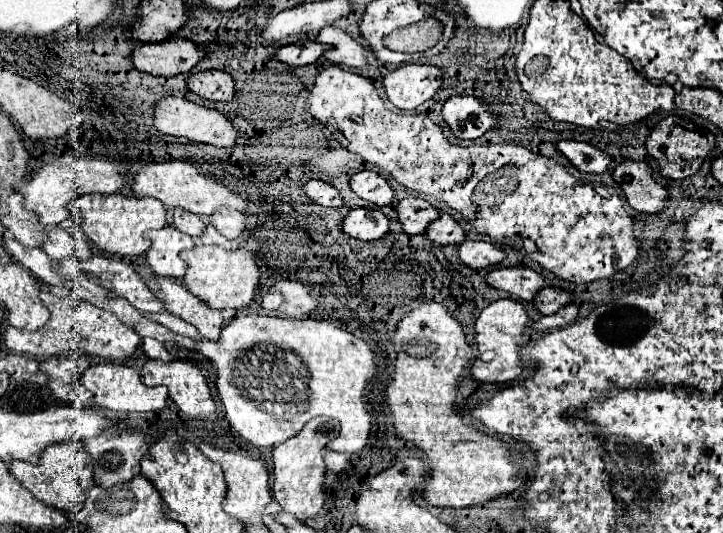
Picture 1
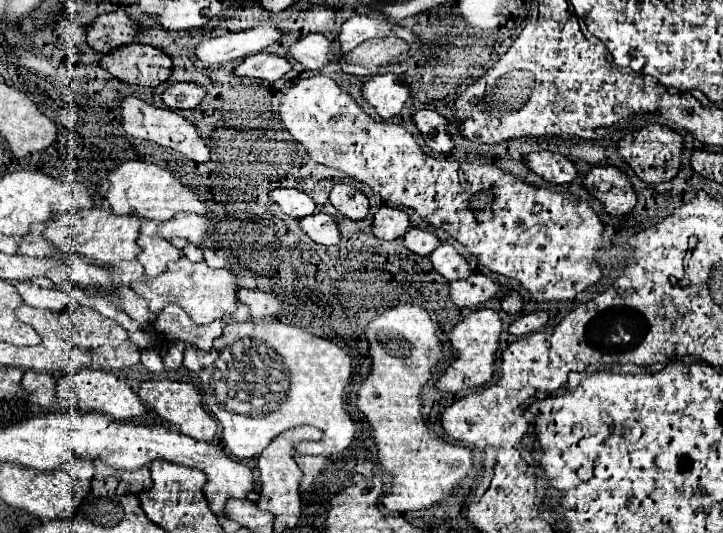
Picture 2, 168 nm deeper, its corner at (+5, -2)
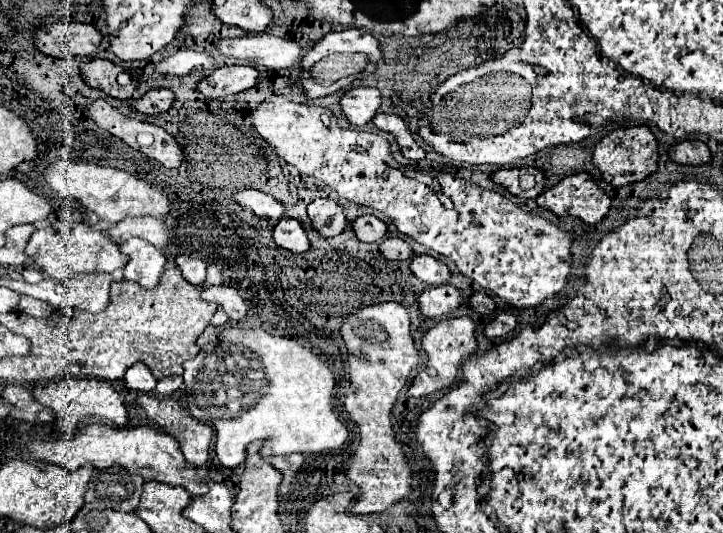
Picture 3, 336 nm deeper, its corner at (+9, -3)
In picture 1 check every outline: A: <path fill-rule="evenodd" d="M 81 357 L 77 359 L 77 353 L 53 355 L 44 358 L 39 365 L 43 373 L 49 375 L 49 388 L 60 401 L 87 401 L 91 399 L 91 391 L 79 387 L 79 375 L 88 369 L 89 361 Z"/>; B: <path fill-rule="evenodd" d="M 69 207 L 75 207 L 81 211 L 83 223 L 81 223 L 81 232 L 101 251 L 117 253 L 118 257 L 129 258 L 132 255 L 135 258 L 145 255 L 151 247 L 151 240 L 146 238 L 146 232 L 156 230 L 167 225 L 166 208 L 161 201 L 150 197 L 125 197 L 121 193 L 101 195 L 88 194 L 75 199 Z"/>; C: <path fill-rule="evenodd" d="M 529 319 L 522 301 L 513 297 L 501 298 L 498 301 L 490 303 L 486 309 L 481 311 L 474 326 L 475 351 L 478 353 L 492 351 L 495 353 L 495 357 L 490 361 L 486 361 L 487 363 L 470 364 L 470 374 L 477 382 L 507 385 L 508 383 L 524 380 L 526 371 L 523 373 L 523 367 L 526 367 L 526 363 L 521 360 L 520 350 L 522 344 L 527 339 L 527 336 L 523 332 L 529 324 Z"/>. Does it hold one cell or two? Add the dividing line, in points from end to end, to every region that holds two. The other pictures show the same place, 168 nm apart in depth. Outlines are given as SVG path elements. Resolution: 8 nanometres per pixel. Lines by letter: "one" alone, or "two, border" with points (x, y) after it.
A: one
B: one
C: one

